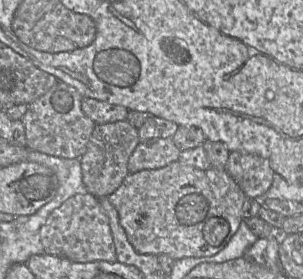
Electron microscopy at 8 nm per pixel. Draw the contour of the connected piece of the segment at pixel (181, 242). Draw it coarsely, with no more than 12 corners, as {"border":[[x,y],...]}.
{"border":[[178,160],[108,198],[136,252],[212,256],[247,199]]}

